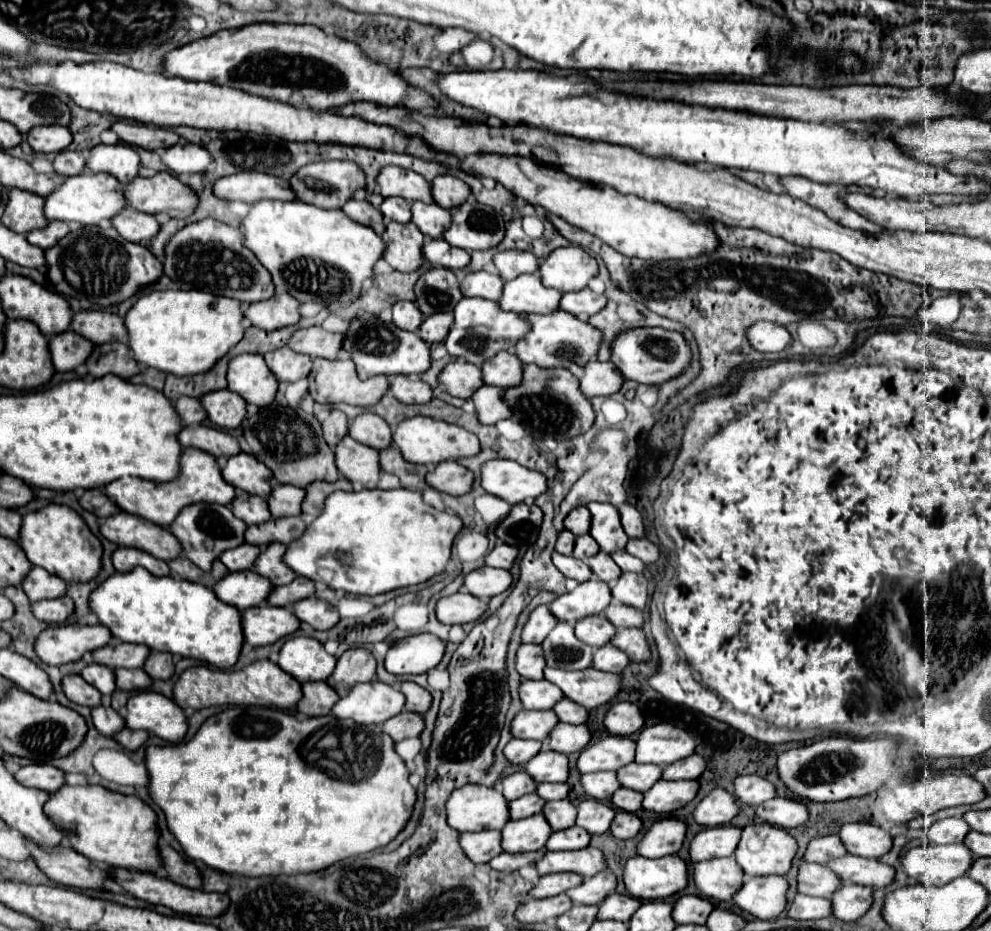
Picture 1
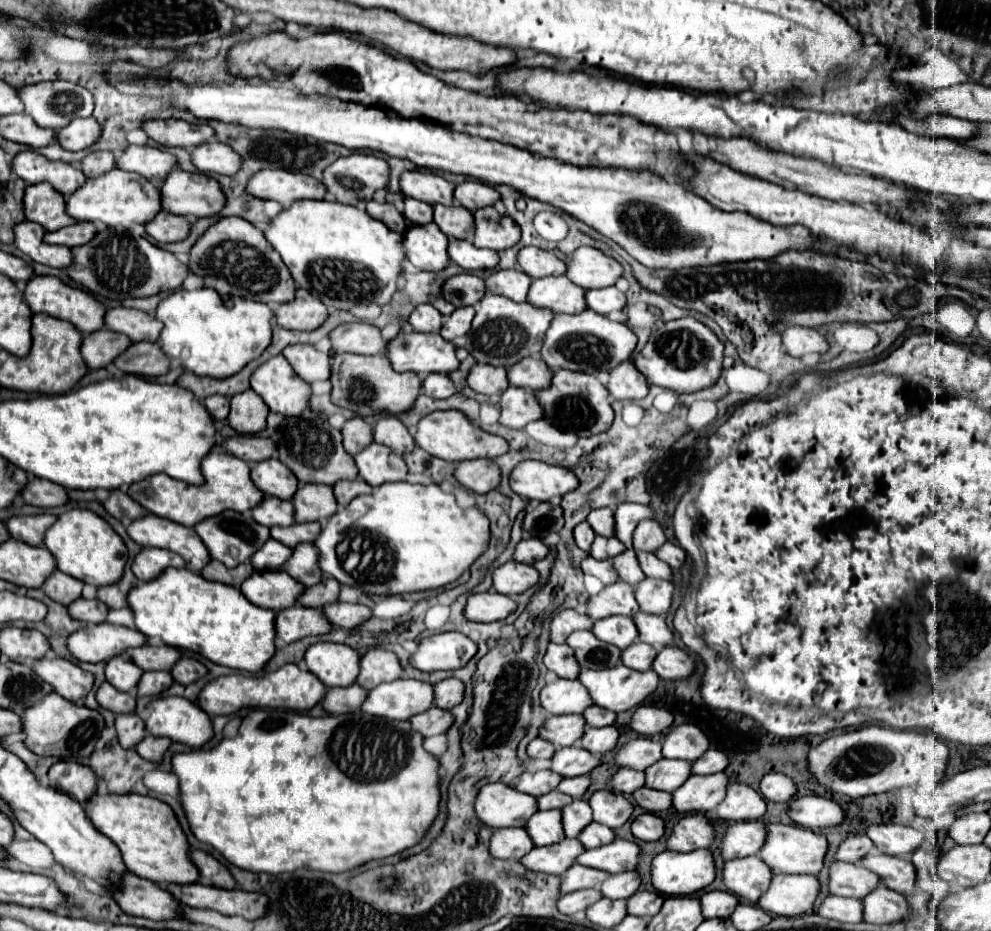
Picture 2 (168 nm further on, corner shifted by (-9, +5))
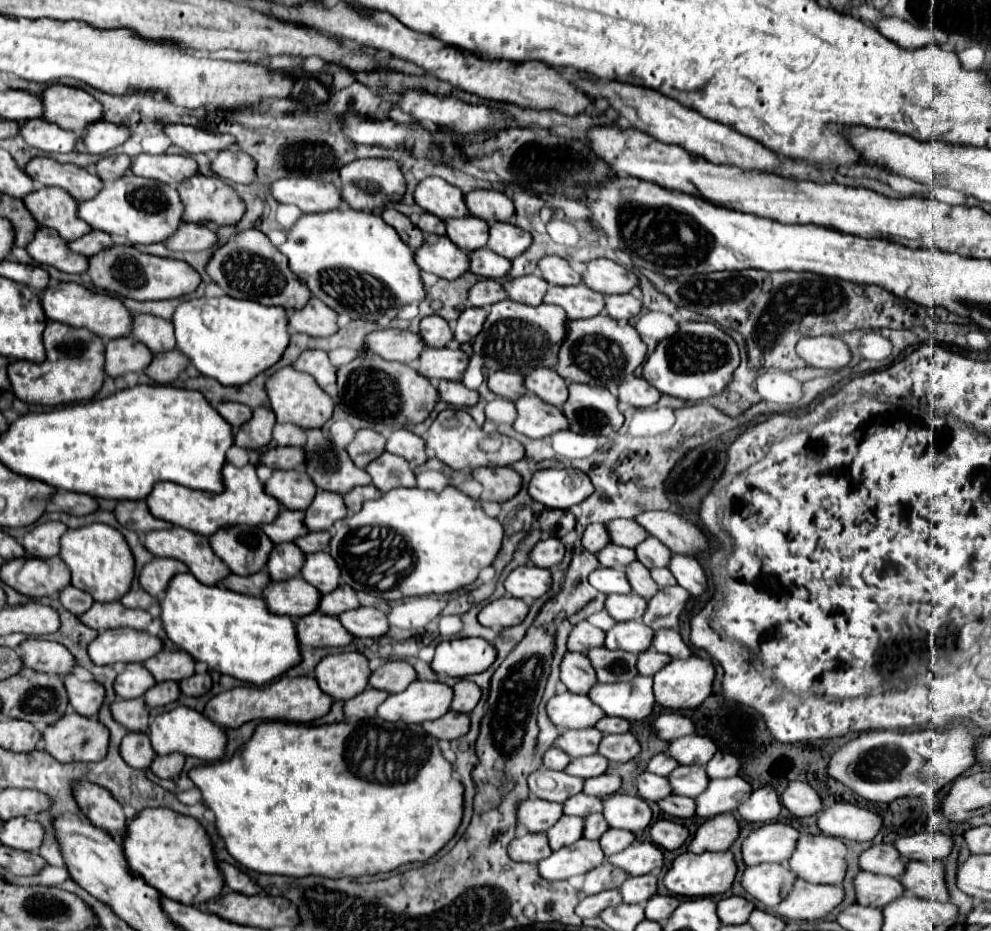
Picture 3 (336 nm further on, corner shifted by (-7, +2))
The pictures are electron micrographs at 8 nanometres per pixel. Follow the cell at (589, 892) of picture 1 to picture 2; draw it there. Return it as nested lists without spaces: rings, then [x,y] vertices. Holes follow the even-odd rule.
[[[620,872],[620,874],[610,874],[602,884],[600,884],[600,892],[604,898],[616,900],[616,898],[630,898],[632,892],[636,892],[640,886],[640,876],[638,872]]]

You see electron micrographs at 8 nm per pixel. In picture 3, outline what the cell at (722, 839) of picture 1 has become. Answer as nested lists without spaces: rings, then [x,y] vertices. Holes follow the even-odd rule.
[[[770,823],[754,829],[742,845],[744,863],[748,867],[760,863],[786,863],[796,849],[800,833],[784,823]]]

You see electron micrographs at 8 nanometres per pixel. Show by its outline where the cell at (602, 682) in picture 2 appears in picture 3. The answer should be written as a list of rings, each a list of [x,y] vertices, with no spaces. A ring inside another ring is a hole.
[[[638,675],[634,681],[616,685],[596,683],[588,695],[596,705],[604,709],[606,715],[624,717],[628,721],[644,719],[654,709],[652,677]]]

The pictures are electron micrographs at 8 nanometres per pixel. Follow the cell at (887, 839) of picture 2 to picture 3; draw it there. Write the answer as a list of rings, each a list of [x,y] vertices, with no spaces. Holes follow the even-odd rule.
[[[926,831],[896,839],[894,847],[900,851],[902,859],[908,861],[944,861],[954,847],[954,839],[940,831]]]

